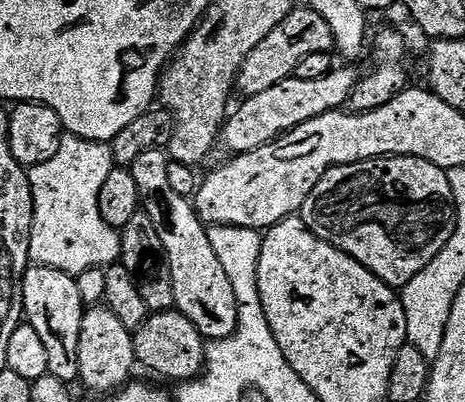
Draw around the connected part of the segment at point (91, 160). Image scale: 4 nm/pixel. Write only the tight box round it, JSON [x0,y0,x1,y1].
[29,137,122,276]

